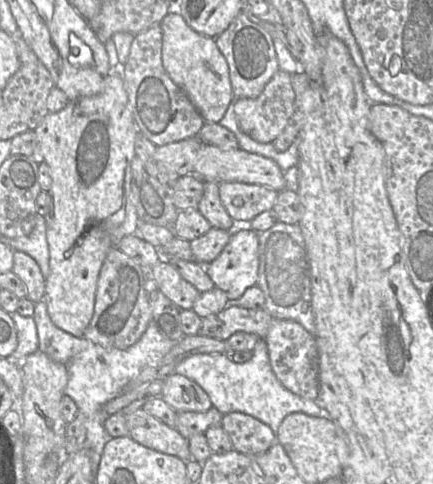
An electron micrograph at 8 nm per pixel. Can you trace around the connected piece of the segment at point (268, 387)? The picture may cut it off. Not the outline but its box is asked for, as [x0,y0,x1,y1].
[175,339,330,434]

